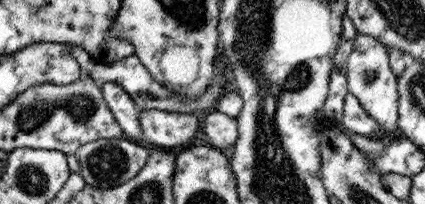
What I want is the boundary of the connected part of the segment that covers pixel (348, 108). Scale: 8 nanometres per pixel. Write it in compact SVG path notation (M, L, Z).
M346 93L343 99L342 116L339 121L342 127L354 134L370 138L380 137L381 132L378 123L366 115L360 101L350 93Z

